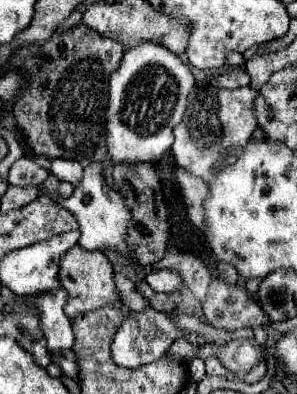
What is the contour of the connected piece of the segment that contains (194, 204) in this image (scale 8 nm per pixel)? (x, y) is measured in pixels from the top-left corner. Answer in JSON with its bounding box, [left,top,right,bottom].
[176,167,208,227]

